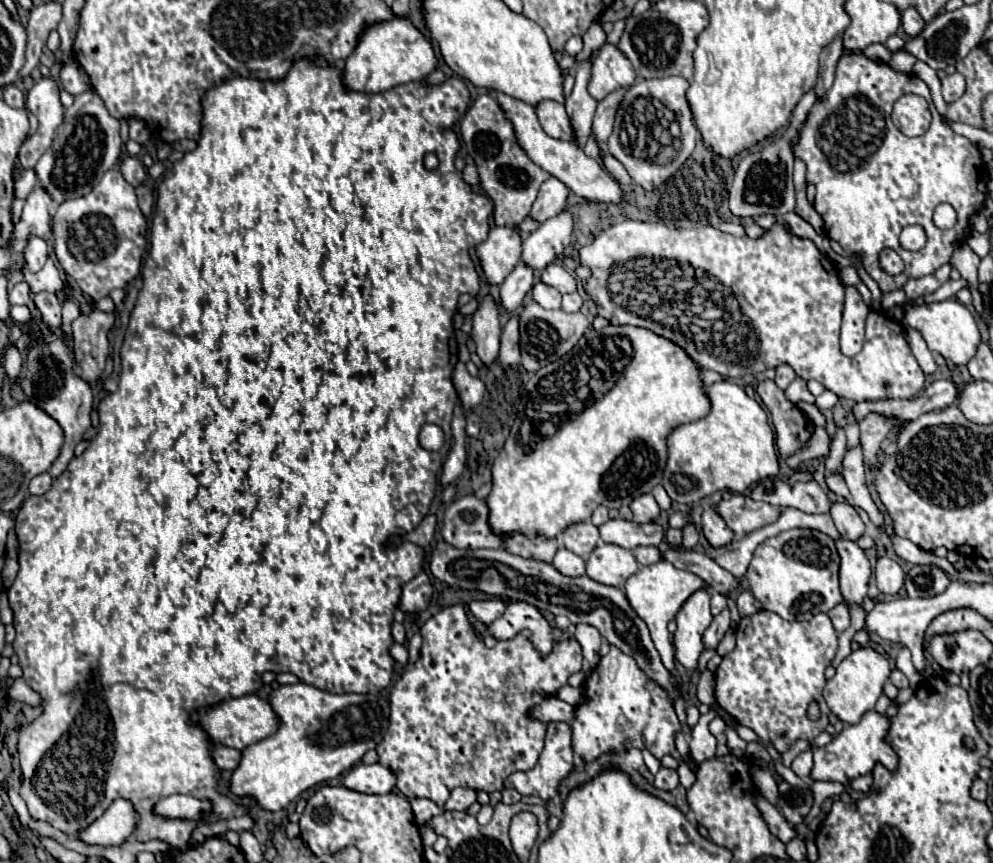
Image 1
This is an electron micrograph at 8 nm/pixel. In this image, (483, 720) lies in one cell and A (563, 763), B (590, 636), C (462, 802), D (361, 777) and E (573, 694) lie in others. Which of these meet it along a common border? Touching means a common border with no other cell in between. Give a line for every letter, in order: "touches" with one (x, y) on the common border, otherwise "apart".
A: touches (535, 762)
B: touches (580, 650)
C: touches (458, 787)
D: touches (391, 771)
E: touches (561, 687)

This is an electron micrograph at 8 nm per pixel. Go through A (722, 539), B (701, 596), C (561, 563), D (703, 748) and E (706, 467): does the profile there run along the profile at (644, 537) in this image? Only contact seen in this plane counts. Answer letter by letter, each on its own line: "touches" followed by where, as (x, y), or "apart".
A: apart
B: apart
C: apart
D: apart
E: apart

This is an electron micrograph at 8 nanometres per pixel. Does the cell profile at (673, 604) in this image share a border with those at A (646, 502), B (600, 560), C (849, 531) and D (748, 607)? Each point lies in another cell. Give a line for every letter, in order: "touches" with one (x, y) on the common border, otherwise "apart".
A: apart
B: touches (629, 576)
C: apart
D: apart

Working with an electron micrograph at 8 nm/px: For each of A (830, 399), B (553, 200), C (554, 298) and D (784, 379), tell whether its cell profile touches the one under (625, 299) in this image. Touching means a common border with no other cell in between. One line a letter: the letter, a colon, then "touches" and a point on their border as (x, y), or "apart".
A: touches (832, 392)
B: apart
C: apart
D: touches (790, 366)

